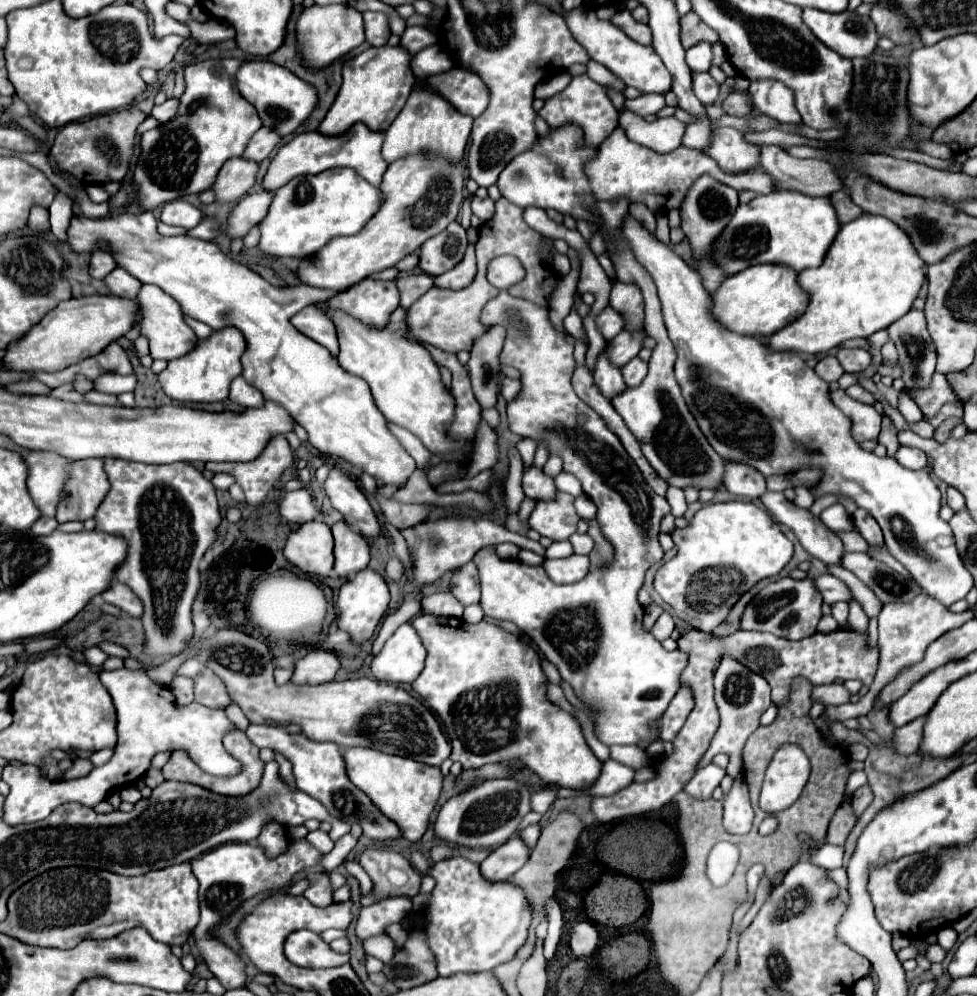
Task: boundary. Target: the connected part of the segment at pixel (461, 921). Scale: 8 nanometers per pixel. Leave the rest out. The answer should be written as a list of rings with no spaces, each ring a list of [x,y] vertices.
[[[413,852],[411,862],[421,874],[435,878],[431,898],[421,912],[409,914],[415,930],[425,930],[427,946],[437,958],[439,976],[459,972],[485,972],[513,958],[527,938],[531,924],[531,908],[521,888],[509,882],[487,882],[479,872],[479,864],[465,858],[449,858],[429,866],[421,852]]]

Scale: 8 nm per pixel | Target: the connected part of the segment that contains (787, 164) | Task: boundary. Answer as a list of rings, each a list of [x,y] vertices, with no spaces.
[[[761,146],[761,166],[773,178],[775,190],[797,190],[809,196],[829,196],[841,190],[837,170],[825,160],[799,160],[779,146]]]

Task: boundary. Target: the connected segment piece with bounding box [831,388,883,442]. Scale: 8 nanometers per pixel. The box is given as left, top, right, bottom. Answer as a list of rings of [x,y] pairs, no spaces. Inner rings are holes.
[[[841,388],[835,390],[835,392],[831,392],[831,400],[833,400],[835,406],[839,406],[839,410],[847,418],[851,418],[851,422],[853,422],[853,438],[857,442],[871,440],[871,438],[879,436],[883,416],[873,406],[849,398],[845,394],[845,390],[841,390]]]

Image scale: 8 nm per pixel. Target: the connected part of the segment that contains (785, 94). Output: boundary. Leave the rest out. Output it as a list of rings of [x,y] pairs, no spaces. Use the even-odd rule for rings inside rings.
[[[773,80],[751,82],[749,92],[753,96],[755,110],[769,114],[779,122],[801,124],[801,116],[793,104],[793,92],[785,88],[781,82],[773,82]]]

